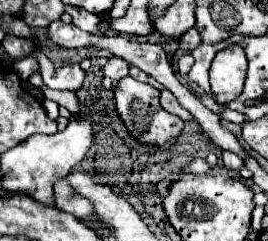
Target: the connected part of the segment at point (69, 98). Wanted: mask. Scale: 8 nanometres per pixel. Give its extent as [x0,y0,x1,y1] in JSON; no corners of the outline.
[45,89,79,113]

